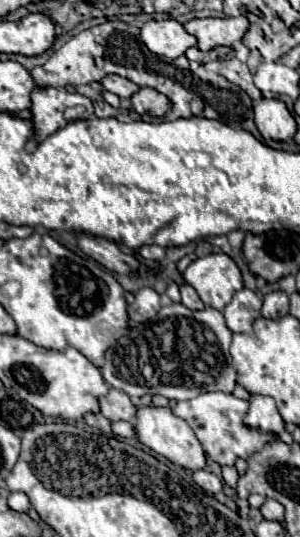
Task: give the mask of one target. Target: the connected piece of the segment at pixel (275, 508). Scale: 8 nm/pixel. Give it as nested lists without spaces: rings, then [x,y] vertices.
[[[269,498],[269,500],[265,500],[265,504],[261,506],[261,514],[263,514],[263,518],[267,518],[267,520],[283,520],[283,506],[281,506],[277,500]]]

